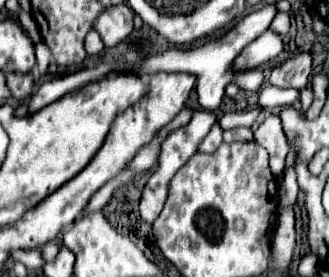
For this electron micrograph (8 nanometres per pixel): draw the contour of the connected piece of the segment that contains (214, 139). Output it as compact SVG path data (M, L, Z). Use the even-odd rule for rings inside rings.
M215 124L215 126L211 128L211 132L205 136L205 140L199 144L199 150L197 150L197 152L213 152L215 148L219 148L221 136L223 136L223 130L219 128L219 124Z

